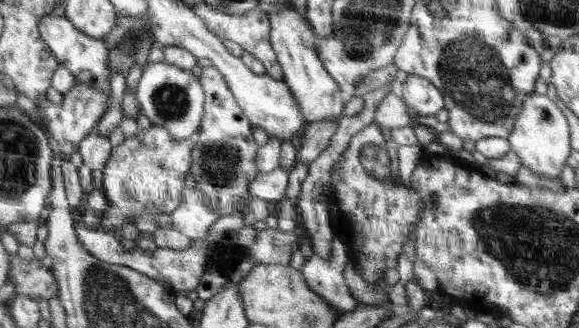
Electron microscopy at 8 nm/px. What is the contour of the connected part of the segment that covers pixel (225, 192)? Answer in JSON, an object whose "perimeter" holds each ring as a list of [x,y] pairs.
{"perimeter":[[[215,66],[202,68],[198,76],[204,90],[204,115],[200,133],[191,151],[192,163],[189,175],[195,179],[197,192],[205,196],[205,204],[222,218],[234,212],[246,214],[246,200],[249,197],[249,184],[259,175],[256,158],[260,147],[253,139],[252,122],[245,116],[235,97],[229,90],[224,76]]]}

